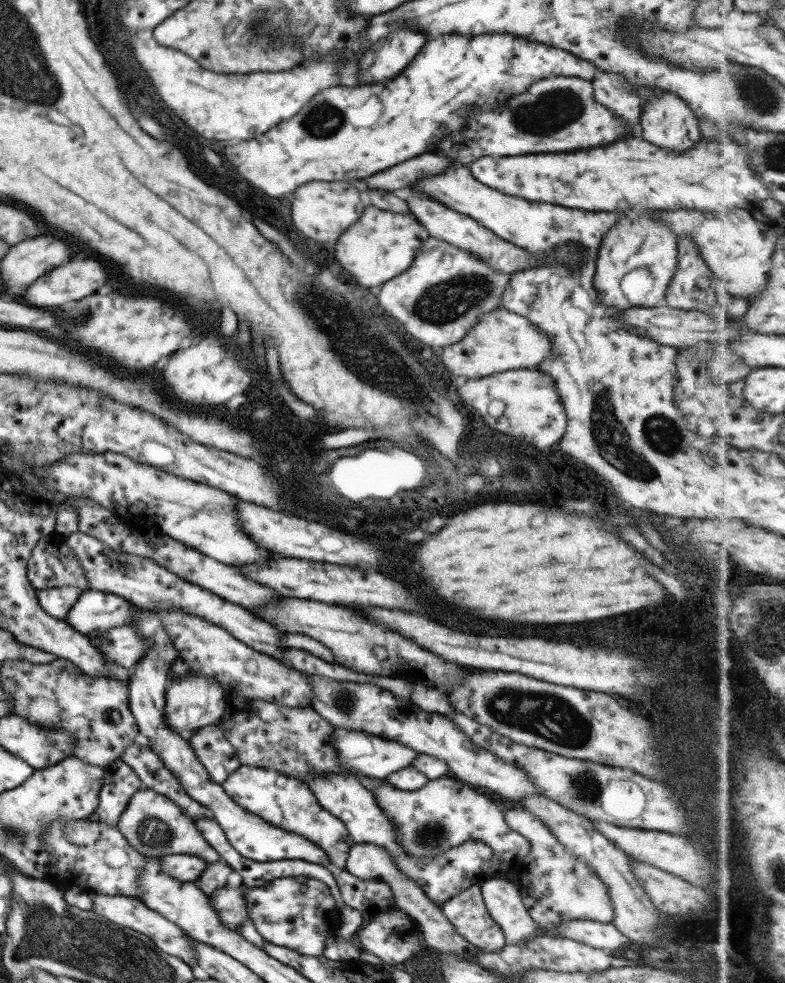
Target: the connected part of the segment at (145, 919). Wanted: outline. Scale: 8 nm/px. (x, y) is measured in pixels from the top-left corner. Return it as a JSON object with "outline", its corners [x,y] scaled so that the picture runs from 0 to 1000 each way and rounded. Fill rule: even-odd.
{"outline":[[[129,909],[127,911],[121,911],[120,915],[118,928],[124,926],[127,933],[134,933],[148,941],[164,944],[177,950],[191,953],[195,960],[210,970],[228,975],[242,983],[250,981],[248,974],[246,974],[247,966],[242,961],[242,954],[223,939],[215,938],[201,928],[187,924],[180,917],[164,911],[154,911],[153,909],[146,911]]]}

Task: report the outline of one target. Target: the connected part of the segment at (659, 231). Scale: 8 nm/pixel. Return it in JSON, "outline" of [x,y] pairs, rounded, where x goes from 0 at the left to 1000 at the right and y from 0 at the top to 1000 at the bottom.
{"outline":[[[794,214],[789,224],[763,246],[754,290],[764,309],[789,316],[800,315],[800,306],[789,295],[789,285],[811,273],[824,274],[834,281],[834,289],[850,289],[861,275],[861,240],[843,224],[829,224],[832,214]]]}

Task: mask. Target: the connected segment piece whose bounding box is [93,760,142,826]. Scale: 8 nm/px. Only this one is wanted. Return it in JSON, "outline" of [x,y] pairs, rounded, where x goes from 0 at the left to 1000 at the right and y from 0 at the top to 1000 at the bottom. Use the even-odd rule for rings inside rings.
{"outline":[[[146,773],[132,780],[131,788],[118,831],[126,836],[148,840],[163,812],[181,802],[181,799],[169,782],[154,773]]]}

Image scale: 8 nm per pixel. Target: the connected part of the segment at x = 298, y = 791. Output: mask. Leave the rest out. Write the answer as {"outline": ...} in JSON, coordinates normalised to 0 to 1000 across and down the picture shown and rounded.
{"outline":[[[306,778],[293,789],[288,789],[282,800],[287,809],[297,813],[302,820],[325,830],[330,829],[345,840],[361,842],[400,857],[414,867],[422,878],[438,883],[445,863],[451,857],[438,838],[406,820],[391,798],[345,782]]]}

